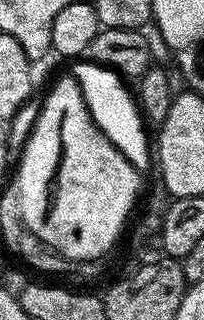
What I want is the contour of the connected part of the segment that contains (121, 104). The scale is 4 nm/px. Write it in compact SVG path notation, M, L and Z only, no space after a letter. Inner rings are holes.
M79 60L74 64L76 65L71 69L71 75L80 86L93 121L100 126L106 138L131 162L133 168L144 172L149 166L149 160L151 164L151 142L150 139L149 142L147 140L145 120L130 89L128 92L122 77L113 69L94 64L90 60Z

